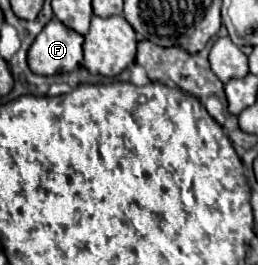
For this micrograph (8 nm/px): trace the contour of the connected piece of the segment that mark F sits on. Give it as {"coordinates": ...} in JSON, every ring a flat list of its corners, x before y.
{"coordinates":[[52,19,28,49,28,67,36,75,70,73,82,63,84,37]]}

